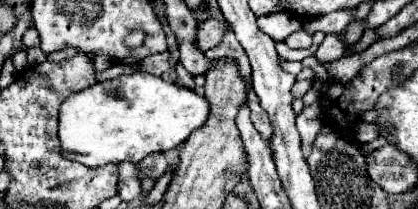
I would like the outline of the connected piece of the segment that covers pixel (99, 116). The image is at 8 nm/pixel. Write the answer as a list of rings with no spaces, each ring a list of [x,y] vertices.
[[[137,71],[83,89],[59,109],[59,143],[63,157],[91,169],[107,163],[139,163],[151,153],[165,153],[185,143],[209,117],[209,103],[191,89]]]

